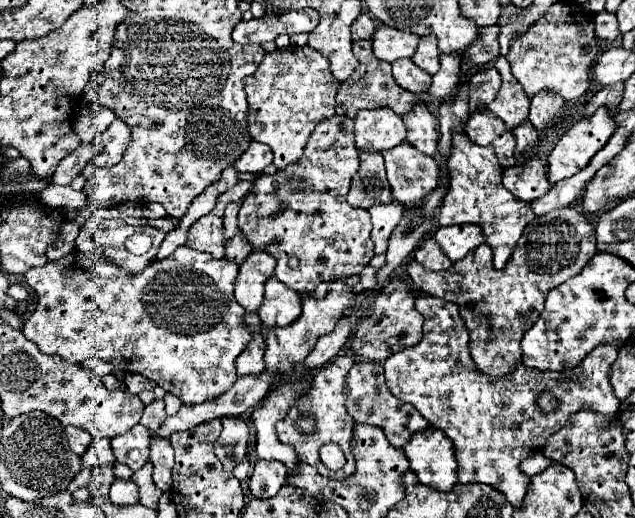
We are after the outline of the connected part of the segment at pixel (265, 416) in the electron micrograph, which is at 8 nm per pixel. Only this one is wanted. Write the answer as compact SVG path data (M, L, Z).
M332 283L330 285L330 293L324 301L318 301L314 297L304 297L302 301L302 315L296 323L288 325L288 327L282 327L282 329L272 329L266 337L266 355L264 355L264 361L266 361L266 371L272 373L276 379L274 379L274 387L270 389L270 393L260 401L260 405L252 411L252 423L256 427L256 453L260 459L276 459L276 461L282 461L282 463L288 463L288 471L298 463L298 457L294 453L294 449L290 445L284 445L278 441L276 437L276 421L282 421L288 411L290 411L290 405L294 405L308 389L310 389L310 379L312 379L312 373L308 373L308 369L302 369L304 367L304 359L308 357L308 353L314 349L316 341L320 335L326 335L334 329L336 321L344 315L344 311L348 307L352 307L352 301L354 301L354 295L350 291L352 287L348 285L342 285L342 283Z

